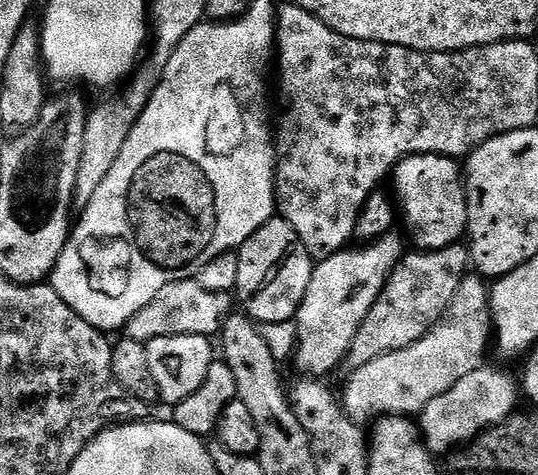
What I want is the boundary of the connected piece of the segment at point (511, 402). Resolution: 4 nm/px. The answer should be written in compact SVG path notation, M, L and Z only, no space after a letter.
M485 364L479 370L470 372L470 376L462 376L450 392L442 392L418 415L418 425L424 443L433 456L451 455L457 448L472 442L484 430L502 424L517 413L516 401L521 401L522 391L517 379L504 370L495 370L491 364Z

